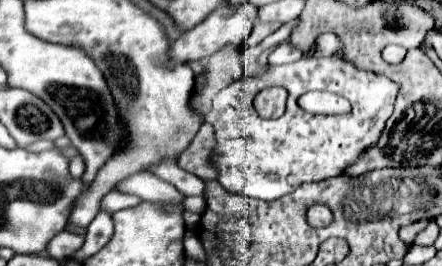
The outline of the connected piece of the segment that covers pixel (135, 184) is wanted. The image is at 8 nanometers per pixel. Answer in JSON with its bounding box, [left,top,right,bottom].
[113,172,183,204]

